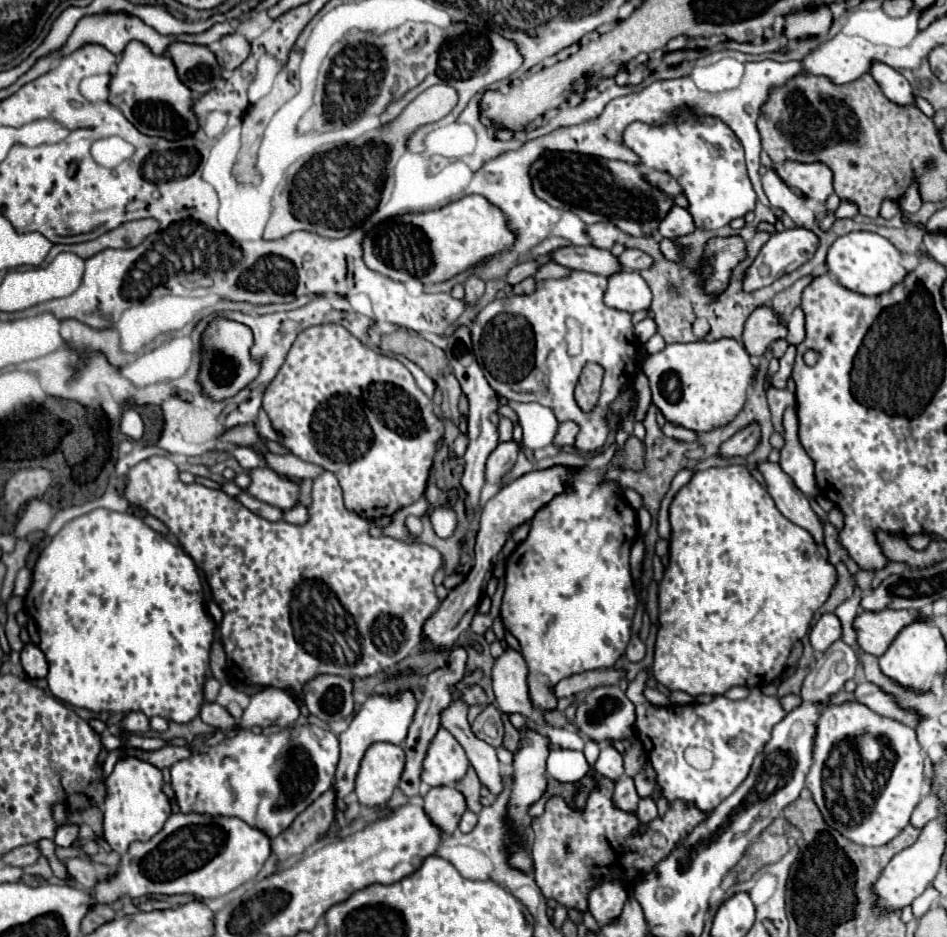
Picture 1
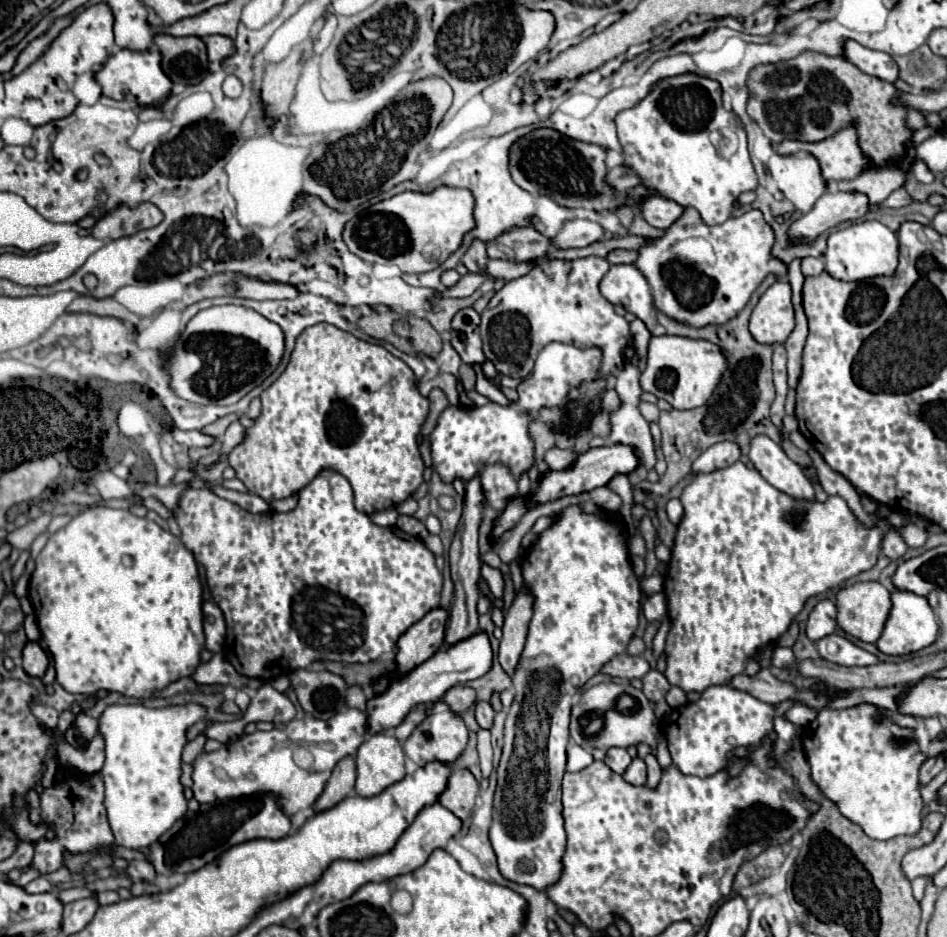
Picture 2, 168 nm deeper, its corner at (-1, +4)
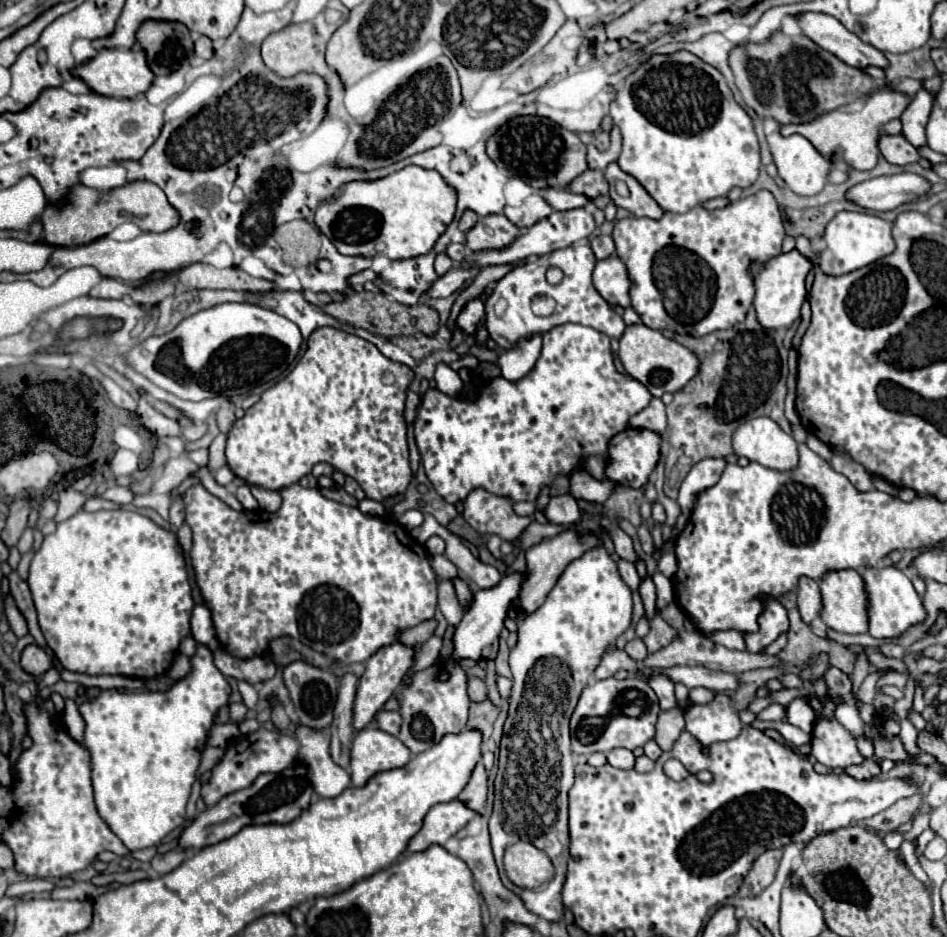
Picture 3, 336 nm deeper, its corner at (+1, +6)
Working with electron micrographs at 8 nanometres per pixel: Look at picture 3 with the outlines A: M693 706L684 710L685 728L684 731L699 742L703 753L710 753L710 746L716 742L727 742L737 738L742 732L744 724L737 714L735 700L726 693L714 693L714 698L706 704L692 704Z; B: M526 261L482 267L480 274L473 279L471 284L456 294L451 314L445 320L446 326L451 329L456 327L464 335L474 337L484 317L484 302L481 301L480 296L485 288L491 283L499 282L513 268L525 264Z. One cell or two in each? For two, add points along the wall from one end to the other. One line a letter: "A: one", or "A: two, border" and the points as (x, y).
A: one
B: two, border (479, 298), (471, 299), (460, 310), (454, 322), (456, 326)

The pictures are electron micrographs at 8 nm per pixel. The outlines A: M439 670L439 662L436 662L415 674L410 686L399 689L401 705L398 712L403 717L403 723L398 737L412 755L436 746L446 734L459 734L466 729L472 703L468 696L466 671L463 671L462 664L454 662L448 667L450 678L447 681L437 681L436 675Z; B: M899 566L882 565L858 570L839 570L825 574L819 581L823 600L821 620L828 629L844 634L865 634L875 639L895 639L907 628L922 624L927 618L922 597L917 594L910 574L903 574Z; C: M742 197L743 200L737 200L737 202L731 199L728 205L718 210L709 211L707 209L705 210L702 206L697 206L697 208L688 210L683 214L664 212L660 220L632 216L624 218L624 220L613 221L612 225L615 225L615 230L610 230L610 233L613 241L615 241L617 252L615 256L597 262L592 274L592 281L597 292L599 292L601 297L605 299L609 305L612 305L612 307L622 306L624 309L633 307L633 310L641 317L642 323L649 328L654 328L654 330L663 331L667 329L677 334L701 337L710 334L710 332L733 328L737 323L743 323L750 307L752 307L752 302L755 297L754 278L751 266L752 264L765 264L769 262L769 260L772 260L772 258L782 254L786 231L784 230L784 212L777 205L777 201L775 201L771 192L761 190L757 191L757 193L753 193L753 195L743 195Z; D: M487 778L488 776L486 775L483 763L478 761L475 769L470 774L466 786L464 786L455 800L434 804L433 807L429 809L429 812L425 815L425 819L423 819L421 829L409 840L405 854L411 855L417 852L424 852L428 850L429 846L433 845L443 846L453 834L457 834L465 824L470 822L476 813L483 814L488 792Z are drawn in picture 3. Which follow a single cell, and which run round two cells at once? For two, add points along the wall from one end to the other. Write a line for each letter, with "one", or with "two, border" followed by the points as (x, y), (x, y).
A: one
B: two, border (861, 571), (868, 598), (868, 632)
C: two, border (616, 255), (626, 267), (628, 276), (632, 281), (628, 291), (631, 306)
D: two, border (455, 799), (462, 801), (476, 812)

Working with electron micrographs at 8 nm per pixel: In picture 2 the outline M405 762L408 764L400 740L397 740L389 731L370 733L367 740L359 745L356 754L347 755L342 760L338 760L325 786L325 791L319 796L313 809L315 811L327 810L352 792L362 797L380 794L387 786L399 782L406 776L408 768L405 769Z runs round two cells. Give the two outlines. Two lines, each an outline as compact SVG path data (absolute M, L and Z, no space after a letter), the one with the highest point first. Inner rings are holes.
M389 731L370 733L370 736L359 745L356 754L356 782L353 789L354 794L362 797L371 797L380 794L391 784L402 780L408 768L405 769L405 762L408 764L406 754L404 754L402 743Z
M354 755L344 756L333 767L331 777L319 799L313 805L315 811L327 810L352 794L356 782L356 760Z

